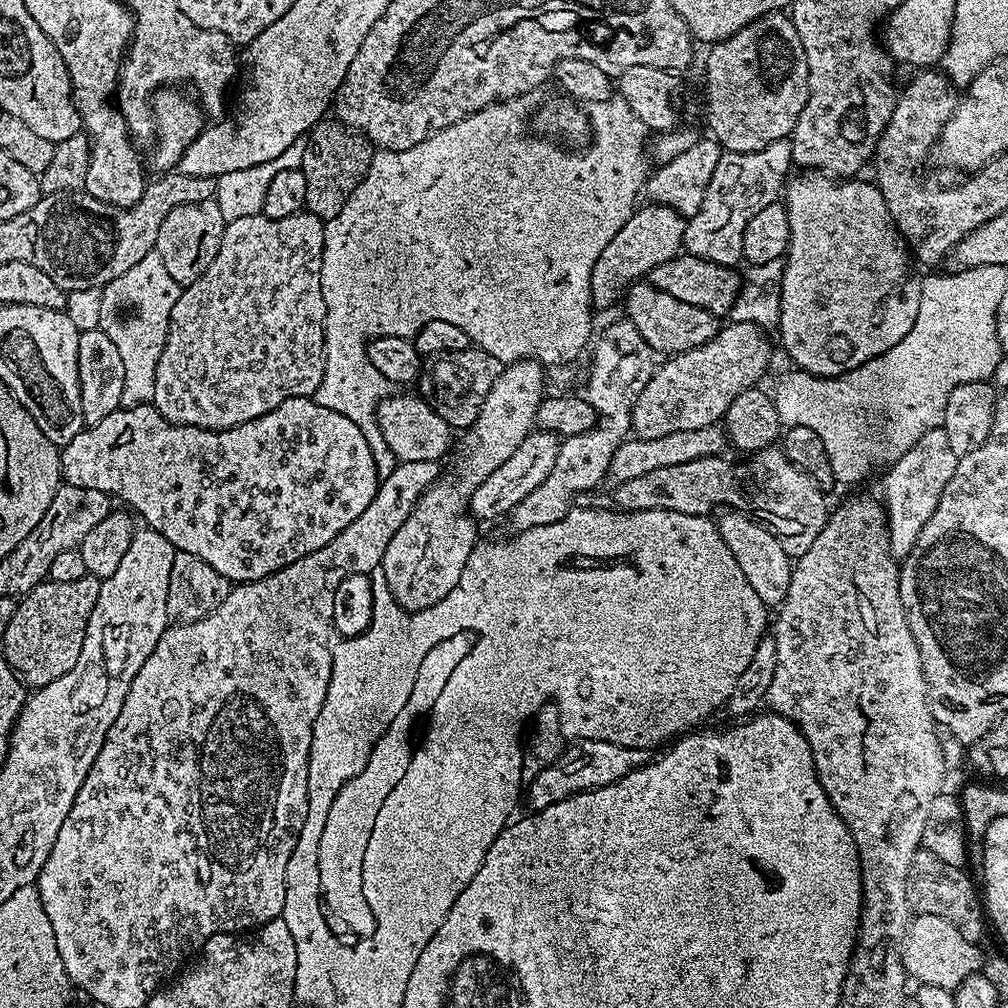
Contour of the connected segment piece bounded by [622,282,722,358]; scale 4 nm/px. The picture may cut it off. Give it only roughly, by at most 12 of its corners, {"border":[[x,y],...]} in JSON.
{"border":[[633,283],[623,315],[668,358],[710,342],[714,314]]}

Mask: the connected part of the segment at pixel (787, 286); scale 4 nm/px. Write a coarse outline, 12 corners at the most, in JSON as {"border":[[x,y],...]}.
{"border":[[793,175],[780,344],[841,376],[920,280],[875,183]]}

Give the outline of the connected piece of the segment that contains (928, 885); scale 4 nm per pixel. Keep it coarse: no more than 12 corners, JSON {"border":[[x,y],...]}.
{"border":[[919,851],[908,906],[980,944],[986,909],[958,866]]}

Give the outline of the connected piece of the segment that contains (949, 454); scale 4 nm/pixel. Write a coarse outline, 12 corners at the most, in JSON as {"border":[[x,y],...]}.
{"border":[[941,426],[883,473],[893,556],[912,553],[957,459]]}

